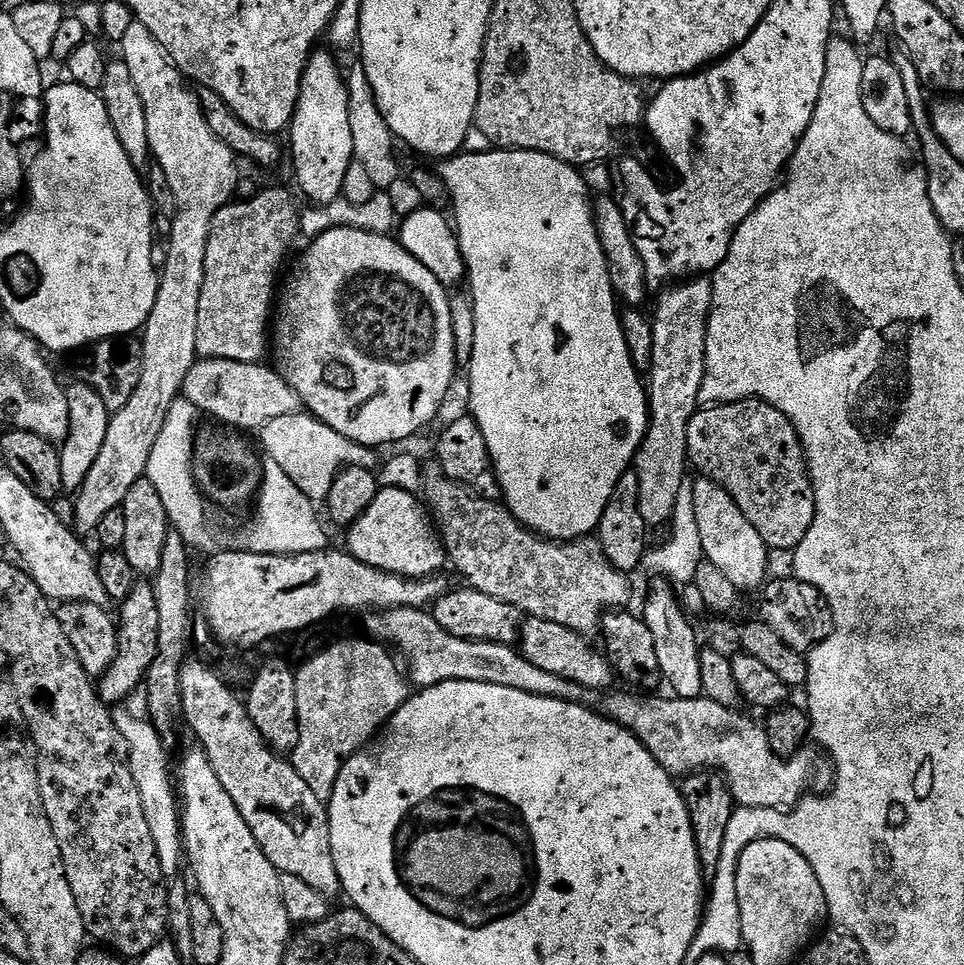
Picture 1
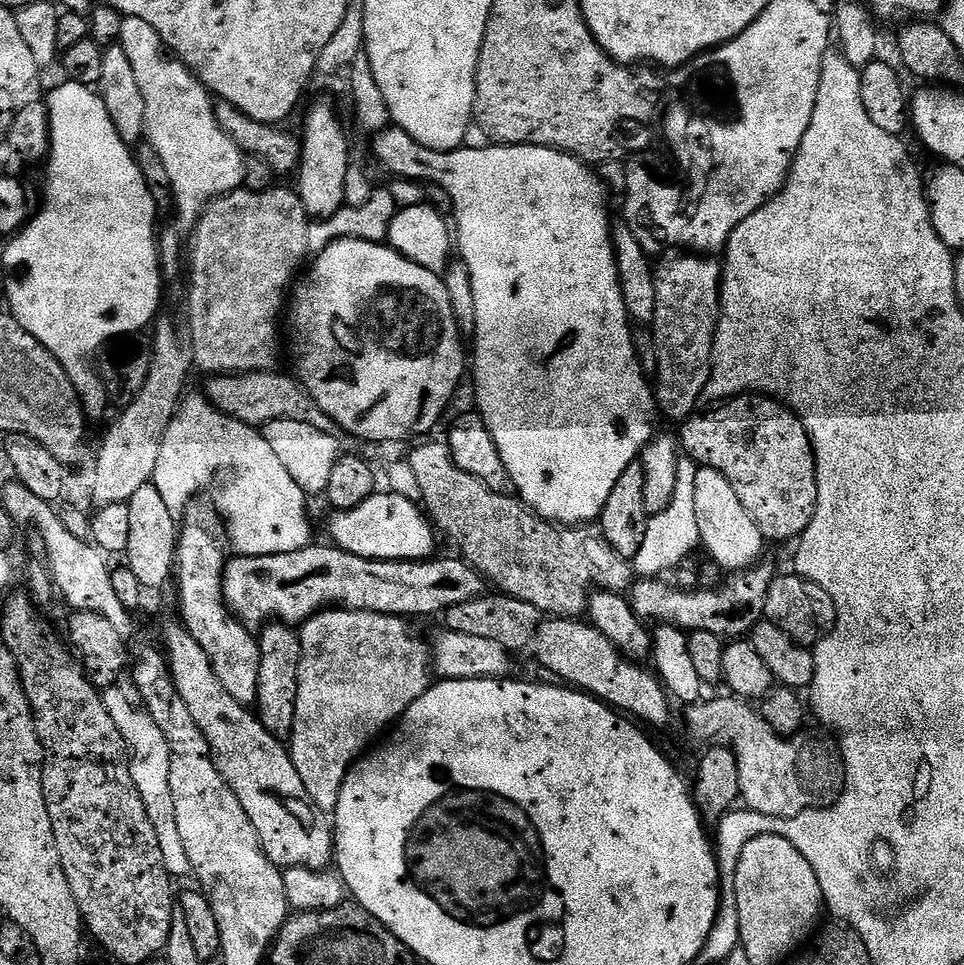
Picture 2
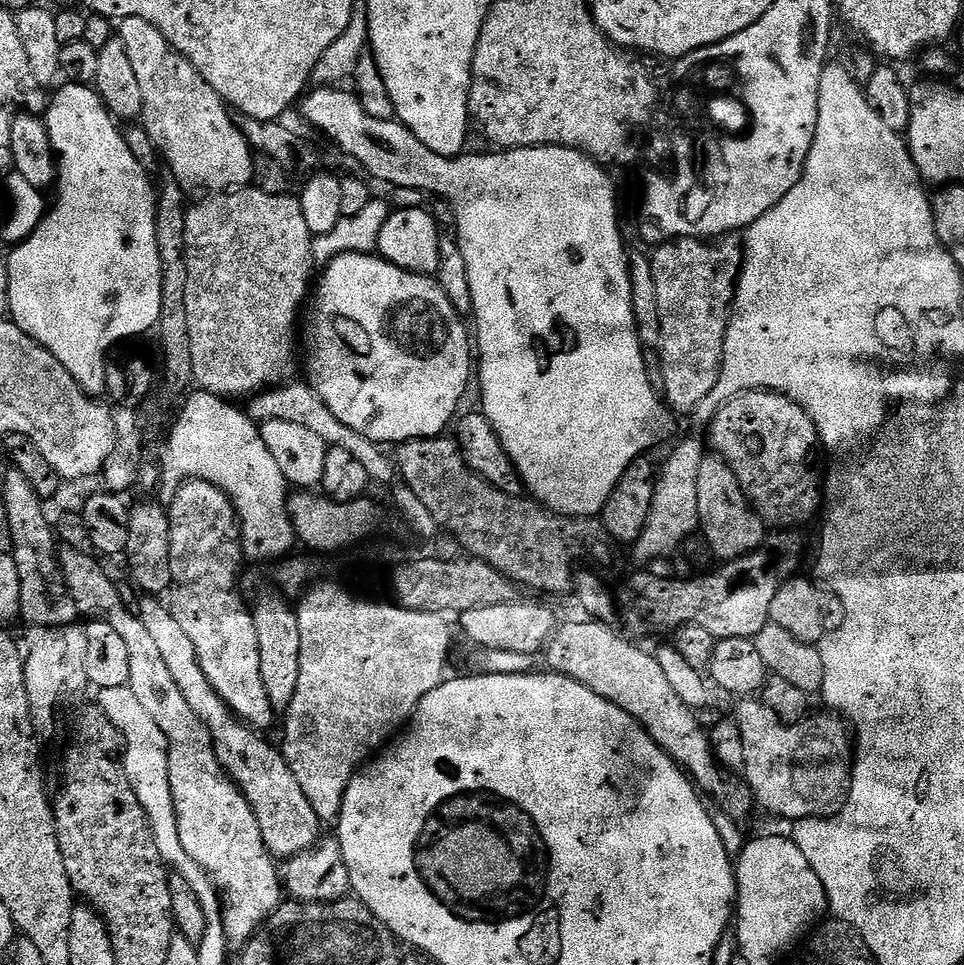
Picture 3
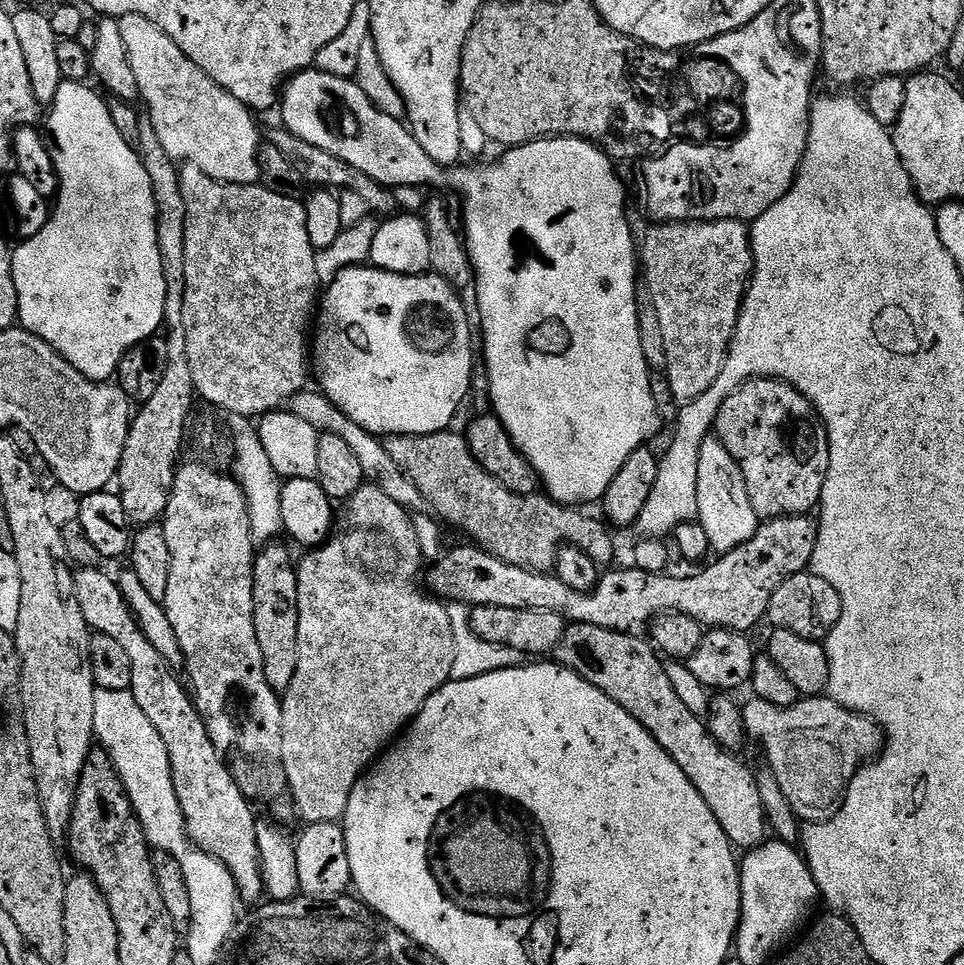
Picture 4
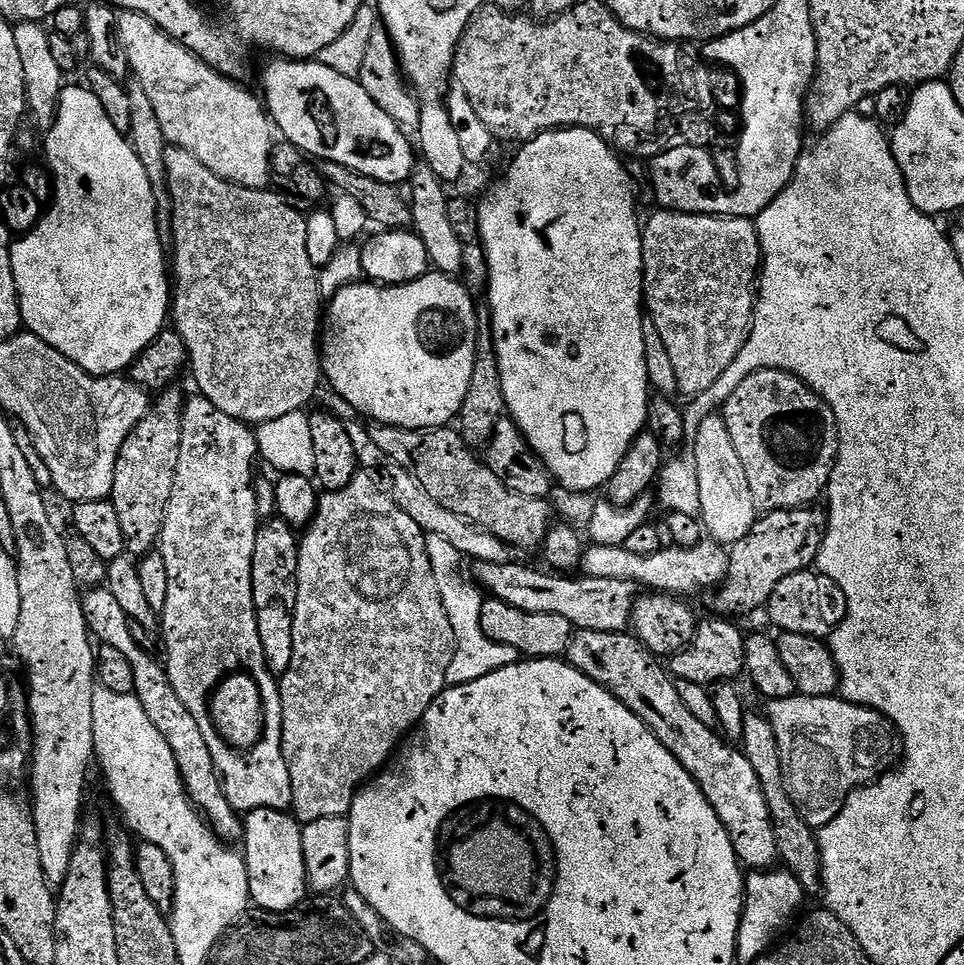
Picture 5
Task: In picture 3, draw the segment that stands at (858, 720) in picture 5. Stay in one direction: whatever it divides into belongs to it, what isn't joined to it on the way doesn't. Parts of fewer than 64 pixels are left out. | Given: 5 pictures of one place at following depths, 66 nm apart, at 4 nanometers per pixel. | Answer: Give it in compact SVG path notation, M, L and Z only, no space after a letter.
M744 698L737 704L740 705L736 708L734 719L742 734L742 746L746 750L742 776L752 791L753 801L789 822L809 820L815 816L837 816L848 801L848 790L852 783L854 740L849 725L836 714L808 714L803 720L787 724L773 710L768 709L760 698Z

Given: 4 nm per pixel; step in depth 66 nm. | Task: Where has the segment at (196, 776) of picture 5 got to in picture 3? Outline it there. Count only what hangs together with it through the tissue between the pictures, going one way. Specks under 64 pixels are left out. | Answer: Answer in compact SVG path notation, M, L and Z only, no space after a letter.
M65 547L60 553L60 570L64 574L64 581L76 603L76 611L81 617L101 620L114 626L114 630L118 630L118 634L124 639L126 651L130 654L130 678L127 687L134 694L134 698L138 698L138 702L146 709L146 714L154 718L154 726L158 726L158 730L166 734L170 794L174 798L174 810L178 818L178 838L182 838L182 847L186 849L186 854L190 854L190 858L194 858L194 862L212 878L223 909L226 940L233 945L236 943L237 946L243 946L255 936L259 928L272 917L272 913L282 903L281 869L262 838L262 830L258 830L258 818L254 818L254 810L250 810L250 804L240 793L240 787L230 779L218 762L208 727L202 722L202 718L198 718L198 714L194 714L194 710L190 710L186 697L182 694L182 690L178 690L178 685L175 684L174 677L165 665L146 626L142 626L139 616L130 614L122 604L117 581L112 581L104 573L103 566L95 559L100 561L95 555L80 553L78 549Z

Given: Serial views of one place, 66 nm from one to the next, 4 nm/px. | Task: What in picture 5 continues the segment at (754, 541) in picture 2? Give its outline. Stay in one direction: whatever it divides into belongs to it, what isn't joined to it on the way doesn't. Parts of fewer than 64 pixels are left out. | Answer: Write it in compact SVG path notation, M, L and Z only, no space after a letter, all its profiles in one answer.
M723 415L707 416L702 426L698 426L693 444L696 445L690 452L696 462L698 494L702 498L699 519L707 535L716 543L725 546L736 544L752 532L758 519L758 509L754 506L754 494L750 494L746 466L742 466L742 458L738 458L738 450L734 450L734 442L730 439L730 430L726 430Z

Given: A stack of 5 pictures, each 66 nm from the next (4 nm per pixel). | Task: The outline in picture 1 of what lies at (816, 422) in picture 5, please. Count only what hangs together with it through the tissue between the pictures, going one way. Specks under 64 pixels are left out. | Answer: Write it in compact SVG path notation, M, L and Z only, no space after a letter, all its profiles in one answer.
M764 399L701 407L686 430L688 458L705 480L722 485L769 549L791 553L814 522L816 499L794 426Z

